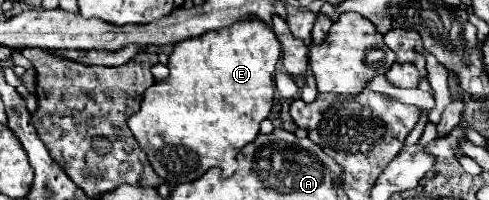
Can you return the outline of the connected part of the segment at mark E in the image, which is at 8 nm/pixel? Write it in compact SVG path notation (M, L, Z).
M256 18L176 44L168 62L168 80L150 86L140 110L128 118L154 172L174 184L192 182L212 166L220 166L224 178L232 176L236 152L258 136L260 122L272 110L272 74L278 56L276 34Z

